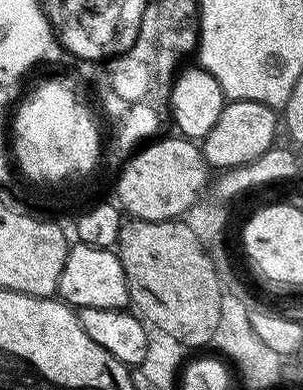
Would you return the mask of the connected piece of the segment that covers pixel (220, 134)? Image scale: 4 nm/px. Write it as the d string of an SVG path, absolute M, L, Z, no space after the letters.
M233 99L224 102L219 119L209 129L209 133L201 140L203 159L208 168L230 169L243 167L249 161L257 161L261 153L276 146L275 134L281 131L281 119L276 108L265 105L261 101L241 101Z

